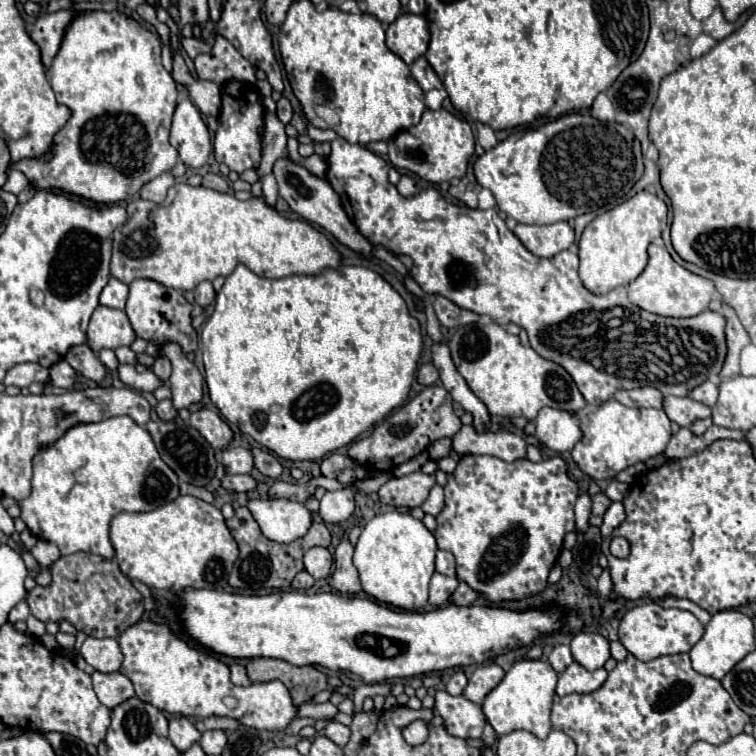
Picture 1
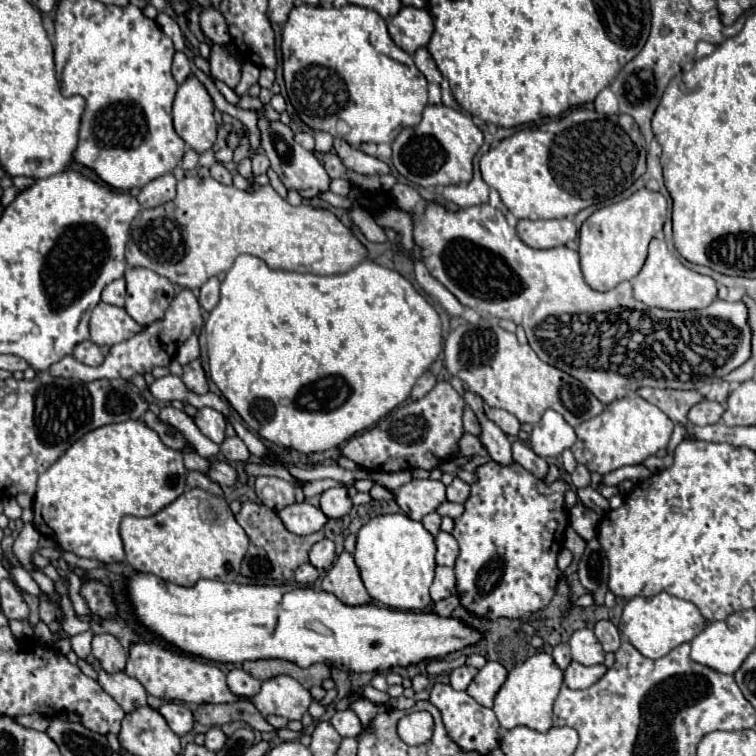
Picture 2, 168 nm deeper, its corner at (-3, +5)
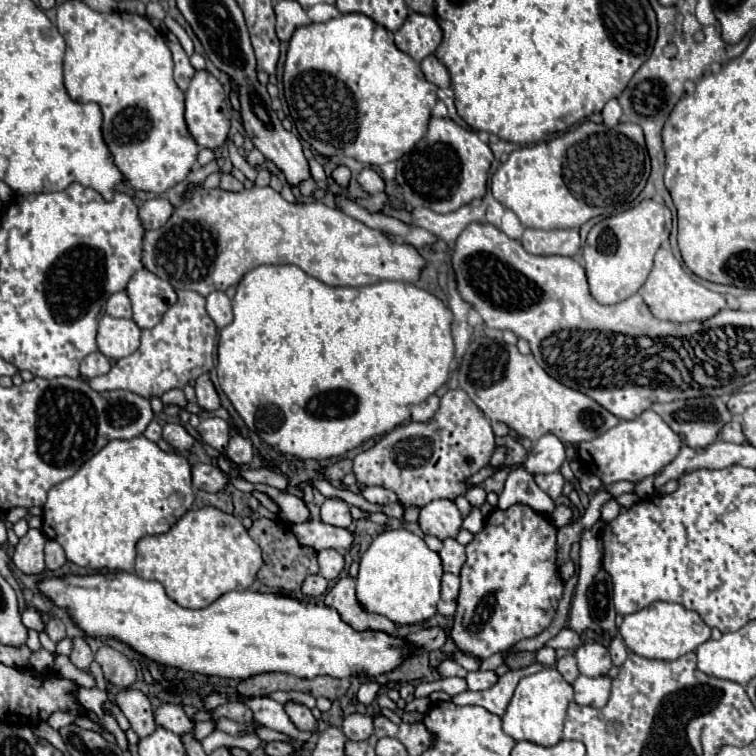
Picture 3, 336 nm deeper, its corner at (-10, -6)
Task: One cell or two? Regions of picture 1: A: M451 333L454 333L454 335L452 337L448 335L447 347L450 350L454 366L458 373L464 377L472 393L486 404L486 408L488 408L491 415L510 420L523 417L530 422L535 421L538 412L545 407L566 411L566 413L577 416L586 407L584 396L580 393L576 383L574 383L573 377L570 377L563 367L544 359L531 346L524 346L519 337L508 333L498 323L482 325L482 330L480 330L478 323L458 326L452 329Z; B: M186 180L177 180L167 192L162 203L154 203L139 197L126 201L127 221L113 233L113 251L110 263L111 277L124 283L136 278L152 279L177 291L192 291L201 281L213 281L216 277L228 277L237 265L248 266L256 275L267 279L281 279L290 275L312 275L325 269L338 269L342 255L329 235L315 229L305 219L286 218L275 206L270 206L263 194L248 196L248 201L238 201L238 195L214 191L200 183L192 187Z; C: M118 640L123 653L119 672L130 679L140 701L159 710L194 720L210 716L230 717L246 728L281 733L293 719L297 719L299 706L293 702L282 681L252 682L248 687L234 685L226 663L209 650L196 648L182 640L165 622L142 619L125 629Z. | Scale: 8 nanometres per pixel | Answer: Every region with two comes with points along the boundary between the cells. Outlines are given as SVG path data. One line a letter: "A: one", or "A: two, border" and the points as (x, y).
A: one
B: one
C: one

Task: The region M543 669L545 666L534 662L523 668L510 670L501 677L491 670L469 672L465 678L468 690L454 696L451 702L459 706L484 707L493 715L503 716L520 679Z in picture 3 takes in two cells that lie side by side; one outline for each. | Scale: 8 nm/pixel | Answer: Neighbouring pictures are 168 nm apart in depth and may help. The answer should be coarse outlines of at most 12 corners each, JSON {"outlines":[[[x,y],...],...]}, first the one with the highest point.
{"outlines":[[[534,662],[510,670],[493,687],[466,690],[451,702],[484,707],[503,716],[520,679],[545,666]],[[494,671],[469,672],[468,690],[493,687],[499,676]]]}

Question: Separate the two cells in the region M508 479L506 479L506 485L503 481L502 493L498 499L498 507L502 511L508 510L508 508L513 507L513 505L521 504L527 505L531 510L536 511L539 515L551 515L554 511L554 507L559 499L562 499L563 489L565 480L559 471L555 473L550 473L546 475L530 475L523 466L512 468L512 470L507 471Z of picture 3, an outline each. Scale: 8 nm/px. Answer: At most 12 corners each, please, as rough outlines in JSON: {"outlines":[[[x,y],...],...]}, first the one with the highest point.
{"outlines":[[[523,466],[507,471],[498,507],[551,515],[557,501]],[[559,471],[534,475],[538,487],[552,500],[562,499],[565,480]]]}

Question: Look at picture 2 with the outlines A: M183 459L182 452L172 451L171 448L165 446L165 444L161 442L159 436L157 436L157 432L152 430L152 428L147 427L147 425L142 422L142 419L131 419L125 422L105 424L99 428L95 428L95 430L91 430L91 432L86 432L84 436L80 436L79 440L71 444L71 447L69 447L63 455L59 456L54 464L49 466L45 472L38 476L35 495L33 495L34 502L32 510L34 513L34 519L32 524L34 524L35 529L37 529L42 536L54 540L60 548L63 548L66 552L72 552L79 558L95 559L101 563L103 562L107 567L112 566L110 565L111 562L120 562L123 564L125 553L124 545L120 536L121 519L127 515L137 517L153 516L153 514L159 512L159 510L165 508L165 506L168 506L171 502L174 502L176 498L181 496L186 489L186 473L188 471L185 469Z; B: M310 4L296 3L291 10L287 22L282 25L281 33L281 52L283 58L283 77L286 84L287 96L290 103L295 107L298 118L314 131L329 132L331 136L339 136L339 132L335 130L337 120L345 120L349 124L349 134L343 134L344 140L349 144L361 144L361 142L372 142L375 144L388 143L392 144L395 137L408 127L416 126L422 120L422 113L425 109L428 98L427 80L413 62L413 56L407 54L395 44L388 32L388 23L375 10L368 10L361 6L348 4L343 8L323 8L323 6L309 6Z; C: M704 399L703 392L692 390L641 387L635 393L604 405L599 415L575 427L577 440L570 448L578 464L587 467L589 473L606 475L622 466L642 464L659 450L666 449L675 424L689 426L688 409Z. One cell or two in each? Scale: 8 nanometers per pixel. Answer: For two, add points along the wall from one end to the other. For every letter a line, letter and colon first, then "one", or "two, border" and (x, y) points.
A: one
B: one
C: two, border (633, 394), (643, 397), (650, 403), (654, 403), (675, 423)

